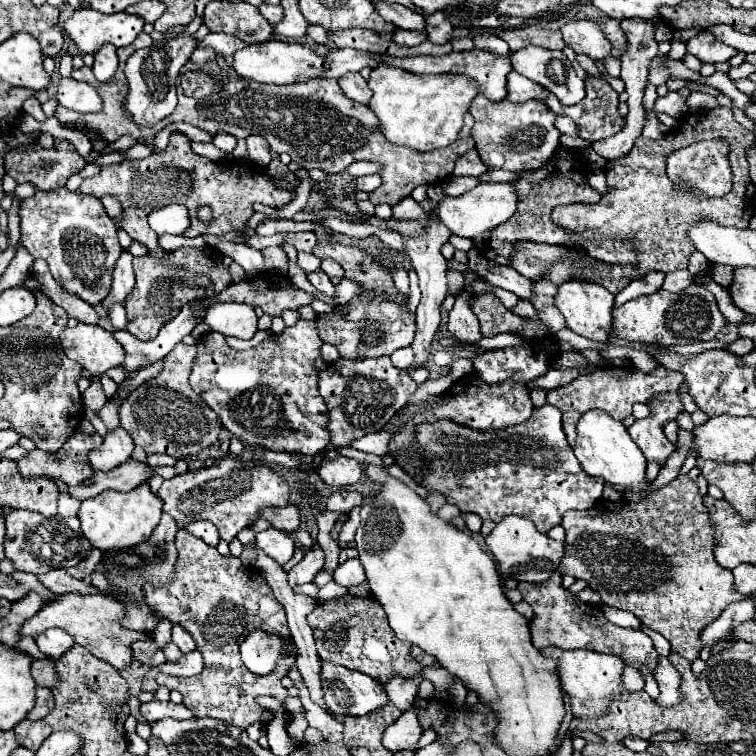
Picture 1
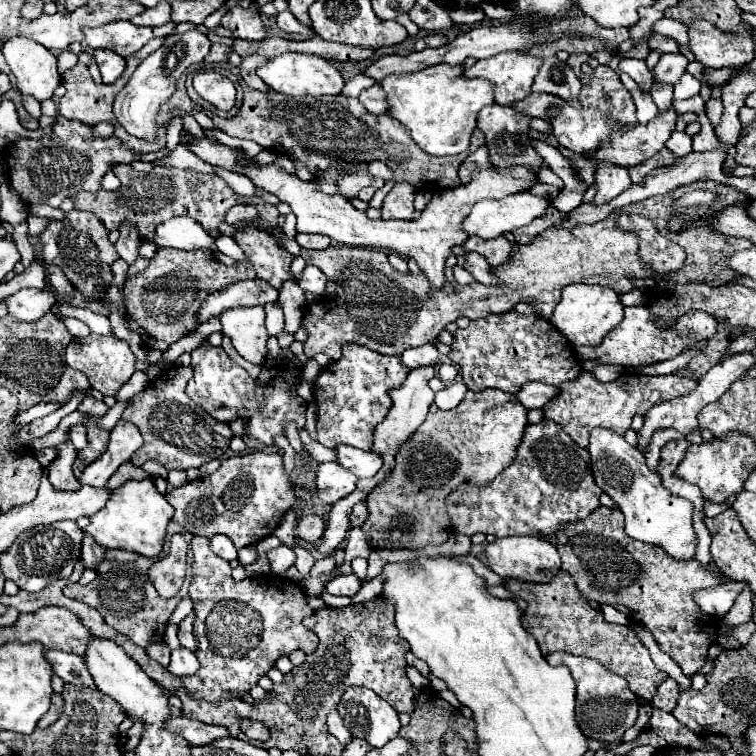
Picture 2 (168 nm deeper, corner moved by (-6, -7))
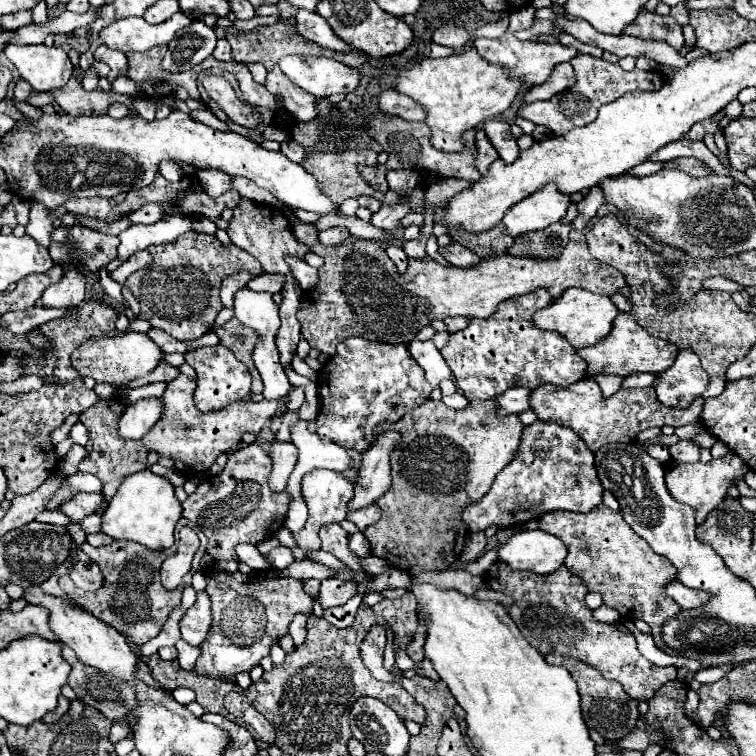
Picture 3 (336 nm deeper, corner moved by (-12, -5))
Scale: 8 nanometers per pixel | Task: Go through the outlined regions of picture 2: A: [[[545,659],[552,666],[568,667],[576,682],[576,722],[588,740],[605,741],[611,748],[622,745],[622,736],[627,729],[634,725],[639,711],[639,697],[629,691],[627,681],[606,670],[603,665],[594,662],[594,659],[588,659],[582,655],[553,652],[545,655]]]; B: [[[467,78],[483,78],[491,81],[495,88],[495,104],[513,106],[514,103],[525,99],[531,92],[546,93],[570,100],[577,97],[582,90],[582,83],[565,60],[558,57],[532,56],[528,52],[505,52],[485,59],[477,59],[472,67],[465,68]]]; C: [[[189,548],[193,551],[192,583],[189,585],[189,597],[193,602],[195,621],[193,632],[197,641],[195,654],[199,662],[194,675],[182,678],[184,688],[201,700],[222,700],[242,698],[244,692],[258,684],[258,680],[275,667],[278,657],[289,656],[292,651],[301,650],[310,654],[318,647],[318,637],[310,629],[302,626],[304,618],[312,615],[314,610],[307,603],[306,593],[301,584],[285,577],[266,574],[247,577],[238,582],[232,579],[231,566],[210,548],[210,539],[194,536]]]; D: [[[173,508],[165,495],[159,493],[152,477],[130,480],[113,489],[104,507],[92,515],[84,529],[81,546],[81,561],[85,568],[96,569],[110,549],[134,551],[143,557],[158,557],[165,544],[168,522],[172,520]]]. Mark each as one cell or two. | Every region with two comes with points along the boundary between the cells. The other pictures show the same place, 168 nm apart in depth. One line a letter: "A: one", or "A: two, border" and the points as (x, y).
A: one
B: two, border (543, 58), (532, 81), (531, 91)
C: one
D: two, border (85, 532), (96, 541), (107, 549)

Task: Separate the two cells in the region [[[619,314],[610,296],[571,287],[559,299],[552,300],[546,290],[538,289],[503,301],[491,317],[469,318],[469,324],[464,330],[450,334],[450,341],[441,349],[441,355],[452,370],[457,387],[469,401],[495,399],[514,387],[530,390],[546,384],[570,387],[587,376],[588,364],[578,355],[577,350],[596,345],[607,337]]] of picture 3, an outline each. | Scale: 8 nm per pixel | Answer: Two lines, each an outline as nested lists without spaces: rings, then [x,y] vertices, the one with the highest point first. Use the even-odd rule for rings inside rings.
[[[571,287],[564,291],[559,299],[553,300],[551,305],[536,312],[533,321],[540,329],[558,332],[560,336],[564,336],[565,340],[568,340],[572,348],[579,350],[596,345],[598,341],[607,337],[619,314],[620,311],[610,296],[588,292],[587,289],[579,287]]]
[[[534,290],[503,301],[491,317],[469,318],[464,330],[450,334],[450,341],[441,349],[441,355],[466,399],[495,399],[514,387],[530,390],[546,384],[570,387],[587,376],[588,364],[568,340],[558,332],[540,329],[533,321],[534,314],[552,302],[546,290]]]

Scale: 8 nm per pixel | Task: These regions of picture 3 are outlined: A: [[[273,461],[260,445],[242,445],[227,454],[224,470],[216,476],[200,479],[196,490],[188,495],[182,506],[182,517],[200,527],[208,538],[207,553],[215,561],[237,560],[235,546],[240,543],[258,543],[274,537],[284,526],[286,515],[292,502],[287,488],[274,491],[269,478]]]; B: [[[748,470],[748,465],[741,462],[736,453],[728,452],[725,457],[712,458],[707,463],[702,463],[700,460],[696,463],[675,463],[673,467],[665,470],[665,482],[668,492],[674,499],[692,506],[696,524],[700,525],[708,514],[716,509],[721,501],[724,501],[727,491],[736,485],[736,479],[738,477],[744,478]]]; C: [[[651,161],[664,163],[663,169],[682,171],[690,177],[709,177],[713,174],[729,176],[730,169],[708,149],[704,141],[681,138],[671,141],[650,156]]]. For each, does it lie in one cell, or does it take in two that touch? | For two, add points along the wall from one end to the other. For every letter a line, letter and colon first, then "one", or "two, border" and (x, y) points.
A: one
B: one
C: two, border (663, 162), (684, 156), (695, 157), (703, 160), (713, 173)

